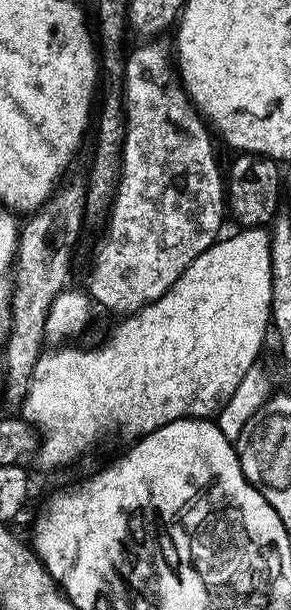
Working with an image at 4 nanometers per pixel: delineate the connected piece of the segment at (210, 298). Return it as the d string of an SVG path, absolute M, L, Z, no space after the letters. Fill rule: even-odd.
M247 227L237 230L238 233L224 239L218 239L206 250L198 255L178 277L178 280L160 298L148 303L141 310L125 316L118 324L102 347L84 351L75 347L58 347L41 352L38 362L35 363L34 373L31 377L30 389L20 406L21 418L27 420L35 427L41 437L39 449L36 451L35 464L44 471L58 469L76 460L86 448L92 444L96 437L103 433L104 427L112 420L121 433L130 441L148 435L154 429L164 424L173 423L183 418L213 418L219 414L226 401L234 395L242 378L255 368L255 363L264 343L267 331L270 331L273 299L273 265L270 261L271 234L267 228Z

